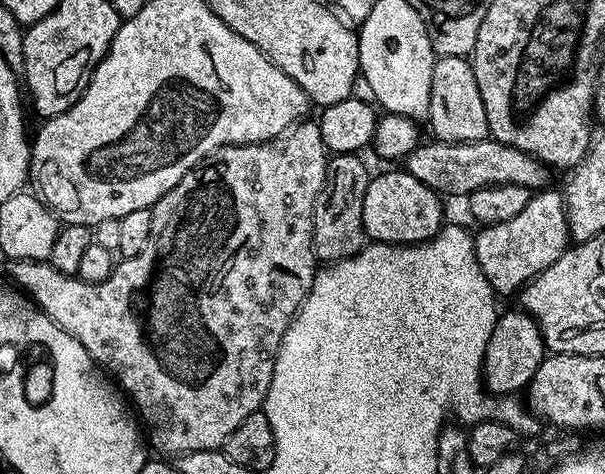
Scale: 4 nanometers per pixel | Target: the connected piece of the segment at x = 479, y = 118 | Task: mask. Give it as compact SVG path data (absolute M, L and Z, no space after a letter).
M437 57L434 60L427 124L433 128L432 136L439 141L467 143L484 141L490 136L487 111L483 111L483 95L479 95L479 83L475 83L472 60L464 57Z

